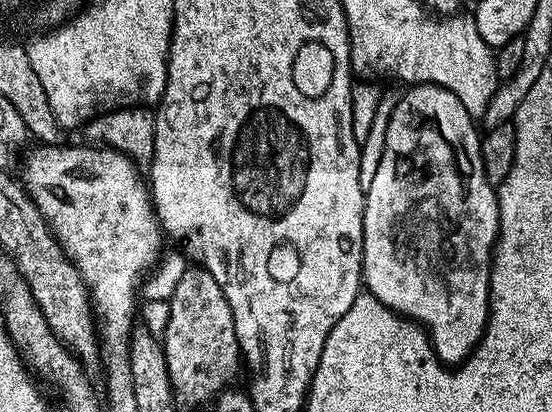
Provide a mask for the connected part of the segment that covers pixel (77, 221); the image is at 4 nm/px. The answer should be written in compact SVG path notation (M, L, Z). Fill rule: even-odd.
M65 143L40 144L36 146L23 165L19 182L24 192L31 197L47 197L51 189L59 197L65 197L70 203L65 209L55 209L46 214L46 221L55 234L64 252L74 263L80 277L86 282L92 306L96 311L96 326L100 337L100 352L109 357L124 360L129 356L131 330L136 322L135 303L139 301L138 291L141 273L151 261L151 253L161 245L163 235L150 192L139 184L139 175L128 154L108 147L84 145L69 147Z

